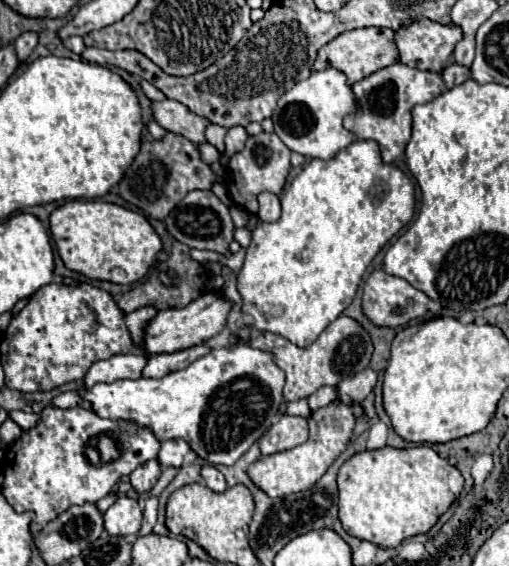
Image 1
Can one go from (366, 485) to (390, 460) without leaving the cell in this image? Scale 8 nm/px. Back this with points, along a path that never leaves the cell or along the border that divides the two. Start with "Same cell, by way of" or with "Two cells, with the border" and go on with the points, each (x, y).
Same cell, by way of (378, 475)

